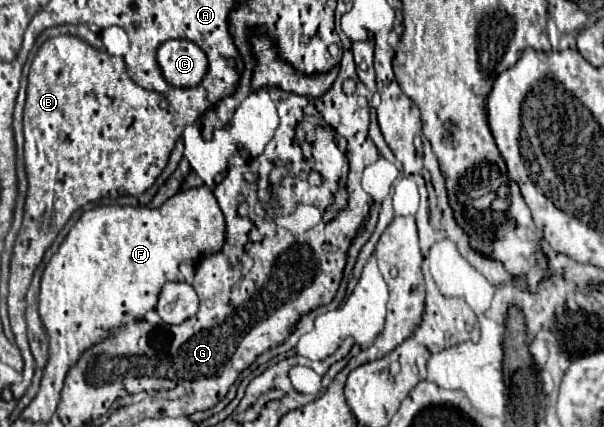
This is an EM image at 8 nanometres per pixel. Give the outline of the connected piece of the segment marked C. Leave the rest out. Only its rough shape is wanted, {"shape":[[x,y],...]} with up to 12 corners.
{"shape":[[183,39],[165,41],[157,61],[173,87],[197,87],[207,55]]}

